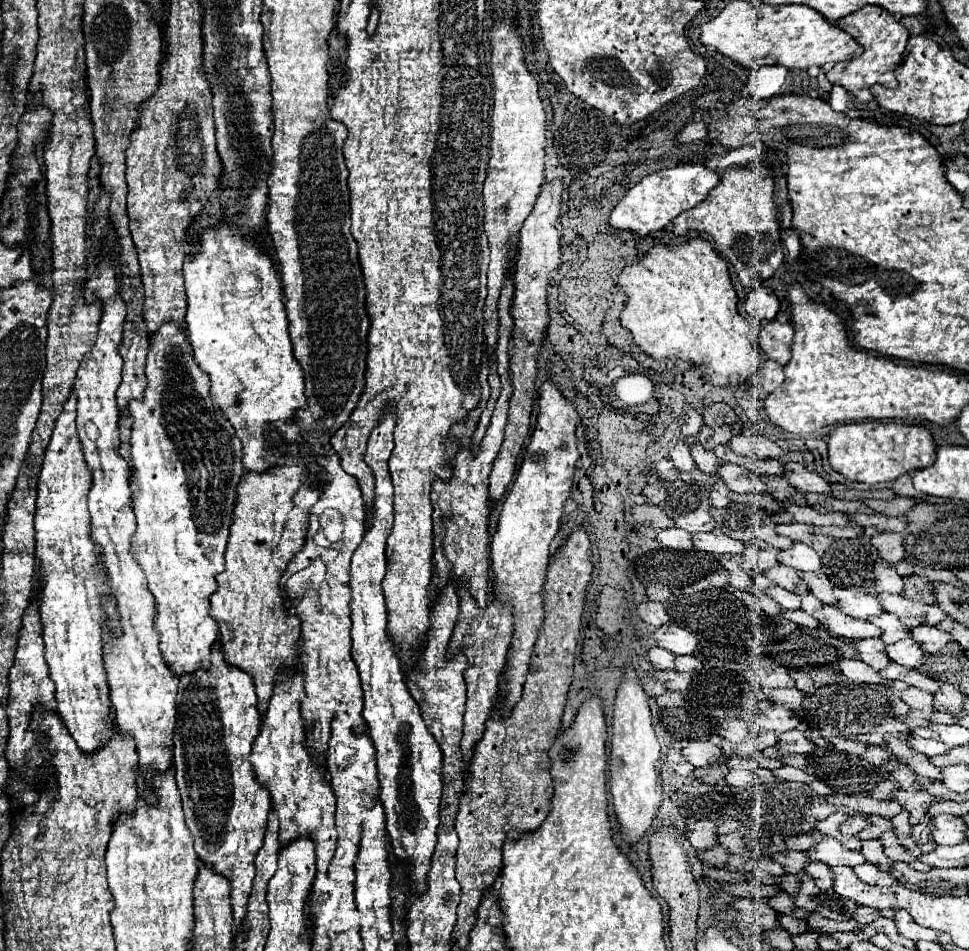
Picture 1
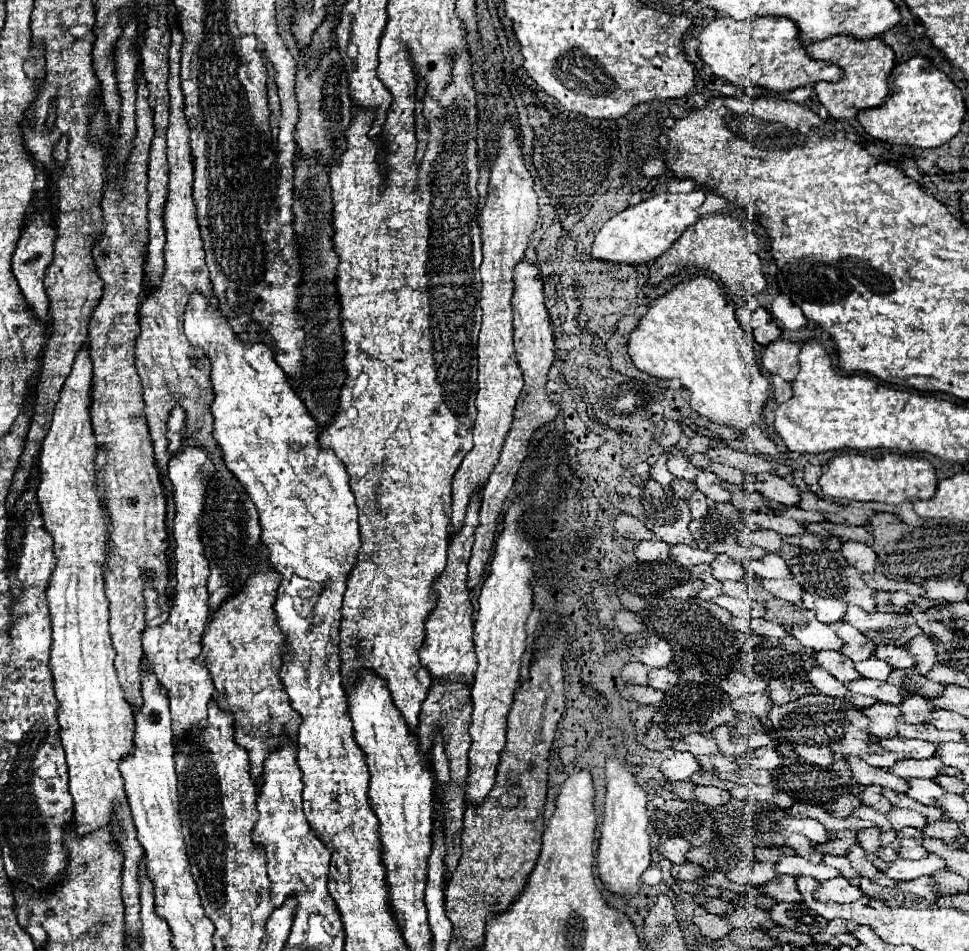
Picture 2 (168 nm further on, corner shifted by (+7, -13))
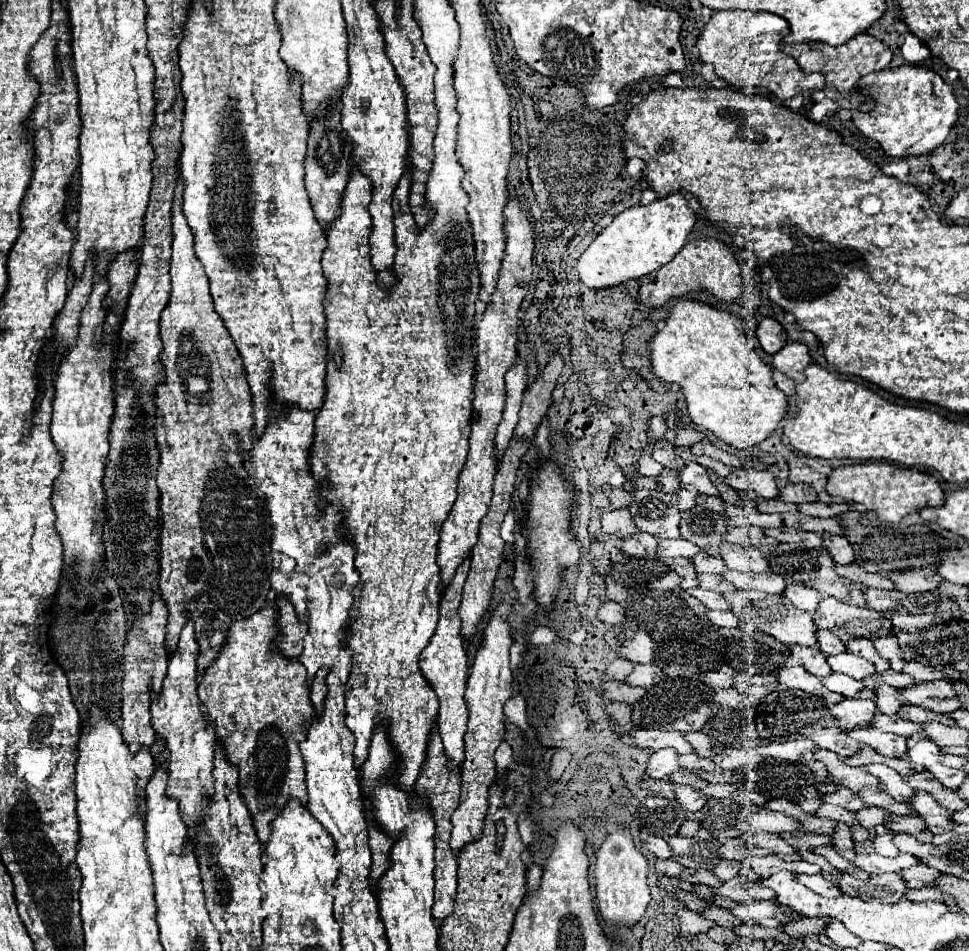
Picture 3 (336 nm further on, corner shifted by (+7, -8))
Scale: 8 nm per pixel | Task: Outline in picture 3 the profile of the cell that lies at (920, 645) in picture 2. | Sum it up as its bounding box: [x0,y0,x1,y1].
[872,637,904,671]

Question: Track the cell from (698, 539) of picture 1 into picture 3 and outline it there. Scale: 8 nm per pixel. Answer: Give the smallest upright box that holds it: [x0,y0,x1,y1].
[656,539,700,559]

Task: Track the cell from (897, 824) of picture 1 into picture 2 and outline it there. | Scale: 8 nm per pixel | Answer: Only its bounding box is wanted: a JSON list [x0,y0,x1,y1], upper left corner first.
[858,828,882,852]

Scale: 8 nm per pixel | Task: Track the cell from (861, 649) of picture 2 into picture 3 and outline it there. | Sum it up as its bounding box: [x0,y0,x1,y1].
[818,631,844,655]

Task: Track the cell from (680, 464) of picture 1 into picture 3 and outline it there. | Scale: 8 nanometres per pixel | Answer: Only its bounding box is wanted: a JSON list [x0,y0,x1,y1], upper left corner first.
[638,451,662,477]

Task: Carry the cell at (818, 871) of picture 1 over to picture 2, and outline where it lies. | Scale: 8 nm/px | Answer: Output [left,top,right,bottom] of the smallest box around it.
[762,876,802,902]

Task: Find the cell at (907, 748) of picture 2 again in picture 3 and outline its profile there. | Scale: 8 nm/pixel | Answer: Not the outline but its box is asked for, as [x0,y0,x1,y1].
[848,727,908,757]

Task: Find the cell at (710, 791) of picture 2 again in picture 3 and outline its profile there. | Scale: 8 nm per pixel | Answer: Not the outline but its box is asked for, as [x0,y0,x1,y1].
[674,785,708,811]

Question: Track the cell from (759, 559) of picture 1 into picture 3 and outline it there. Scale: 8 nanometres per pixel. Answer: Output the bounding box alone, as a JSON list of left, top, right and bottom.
[692,551,724,573]

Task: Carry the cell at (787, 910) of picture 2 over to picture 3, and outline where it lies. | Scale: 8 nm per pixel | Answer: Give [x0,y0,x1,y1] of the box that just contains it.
[730,901,798,927]

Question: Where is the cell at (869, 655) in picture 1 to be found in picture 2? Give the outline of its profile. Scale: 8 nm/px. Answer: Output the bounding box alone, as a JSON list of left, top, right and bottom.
[816,652,860,682]

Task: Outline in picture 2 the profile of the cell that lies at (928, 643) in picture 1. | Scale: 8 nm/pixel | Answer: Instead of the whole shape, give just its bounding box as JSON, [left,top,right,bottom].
[876,644,916,668]

